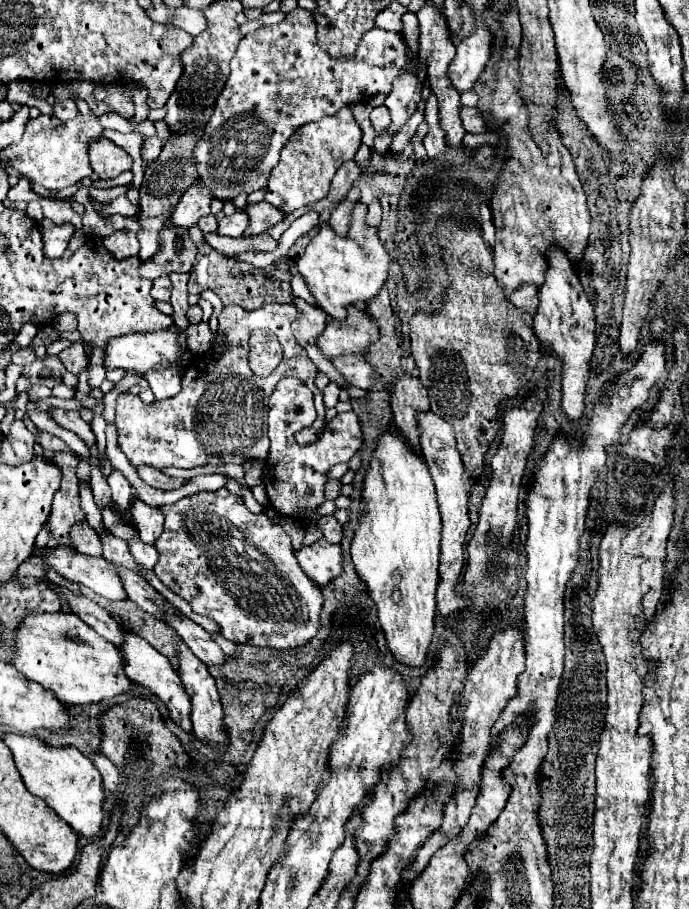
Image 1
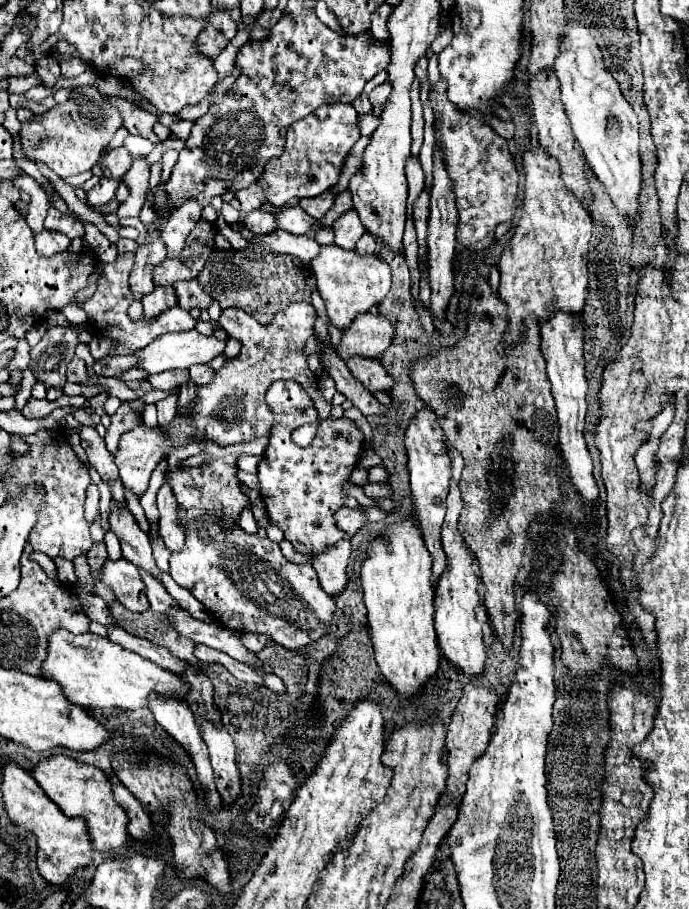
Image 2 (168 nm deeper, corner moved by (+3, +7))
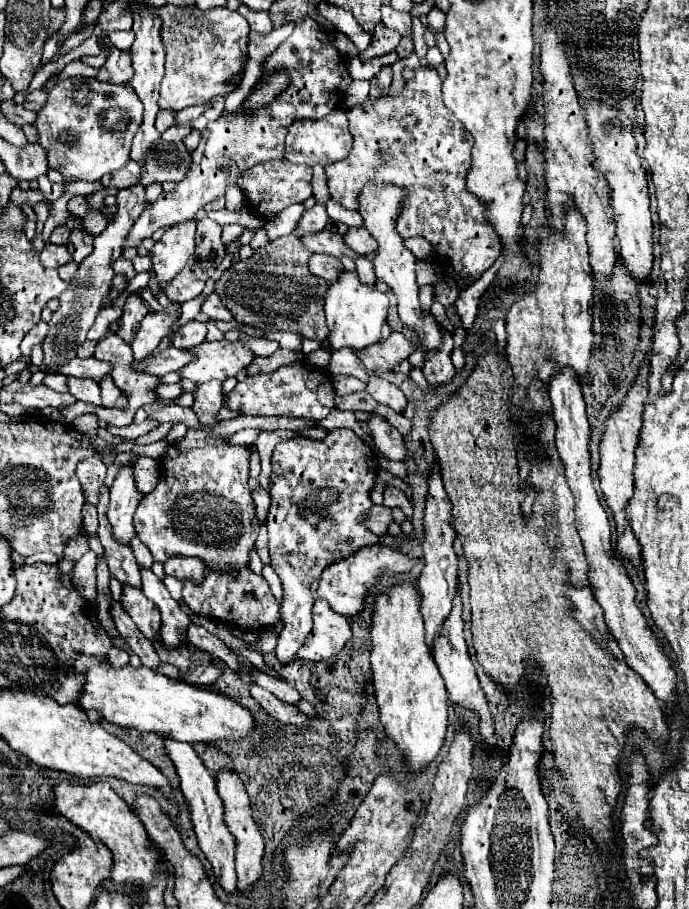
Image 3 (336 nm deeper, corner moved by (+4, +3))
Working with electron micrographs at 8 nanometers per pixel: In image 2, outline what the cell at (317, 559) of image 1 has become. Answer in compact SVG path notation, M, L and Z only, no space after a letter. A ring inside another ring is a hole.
M349 539L337 541L337 545L329 545L329 549L321 555L313 555L313 569L319 575L321 587L329 595L337 595L345 589L347 585L347 559L351 555L351 545Z

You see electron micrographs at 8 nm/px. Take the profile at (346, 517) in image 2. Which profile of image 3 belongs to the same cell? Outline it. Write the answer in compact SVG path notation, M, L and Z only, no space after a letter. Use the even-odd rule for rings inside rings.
M374 505L372 511L368 511L368 517L364 517L364 525L376 535L384 535L392 521L392 509L384 505Z

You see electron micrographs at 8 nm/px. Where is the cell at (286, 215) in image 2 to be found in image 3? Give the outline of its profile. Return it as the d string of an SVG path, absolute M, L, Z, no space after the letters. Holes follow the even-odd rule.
M324 229L320 233L310 233L306 237L300 237L300 241L312 253L326 253L326 255L332 255L332 257L350 257L350 259L360 257L358 253L354 253L346 247L344 239L338 233L332 233L328 229Z

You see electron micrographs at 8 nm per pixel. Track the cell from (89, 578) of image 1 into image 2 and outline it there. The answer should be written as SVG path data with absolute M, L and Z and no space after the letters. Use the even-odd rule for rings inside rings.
M105 561L105 569L101 571L101 583L109 585L115 599L125 605L131 611L145 611L149 609L149 601L145 597L145 585L139 577L137 567L133 567L129 561Z

